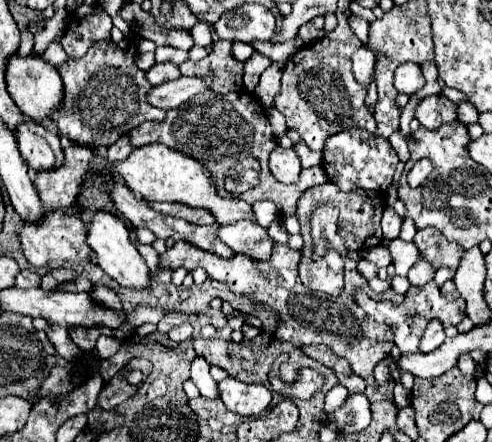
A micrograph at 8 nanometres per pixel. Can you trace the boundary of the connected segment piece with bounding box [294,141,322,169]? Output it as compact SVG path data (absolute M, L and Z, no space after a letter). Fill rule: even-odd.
M304 141L296 143L296 145L294 145L294 151L298 153L298 157L300 157L300 161L302 161L302 169L308 169L308 167L312 167L312 165L320 165L320 161L322 161L322 153L312 151Z

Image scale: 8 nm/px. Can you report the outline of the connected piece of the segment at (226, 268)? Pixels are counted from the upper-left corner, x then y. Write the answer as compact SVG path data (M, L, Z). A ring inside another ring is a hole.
M184 241L174 243L174 247L170 247L166 253L160 255L162 269L186 267L188 271L192 271L196 267L204 267L208 271L208 277L226 283L232 293L244 295L256 303L268 305L268 309L276 313L276 325L274 325L276 339L288 341L294 347L324 343L336 355L344 357L352 365L354 373L364 377L368 383L376 385L374 367L380 359L386 359L390 355L394 347L394 339L392 339L392 329L364 315L364 311L354 303L350 295L350 291L358 287L358 281L366 281L356 271L356 261L344 259L346 263L344 291L338 297L316 293L304 287L298 275L298 263L300 259L296 259L296 251L280 243L276 243L272 259L268 261L254 261L240 253L236 253L232 259L220 259L220 255L212 255L210 251L200 251L198 247L192 247L190 243L184 243Z

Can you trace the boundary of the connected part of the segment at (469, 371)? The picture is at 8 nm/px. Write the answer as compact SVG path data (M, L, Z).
M460 355L458 359L458 369L464 373L464 375L476 375L476 363L470 355Z

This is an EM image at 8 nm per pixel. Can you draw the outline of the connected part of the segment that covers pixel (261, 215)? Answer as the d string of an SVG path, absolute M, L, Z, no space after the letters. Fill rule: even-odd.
M258 201L252 205L254 209L254 217L256 217L256 223L262 225L262 227L268 227L276 217L278 217L278 211L276 211L276 205L272 201Z

